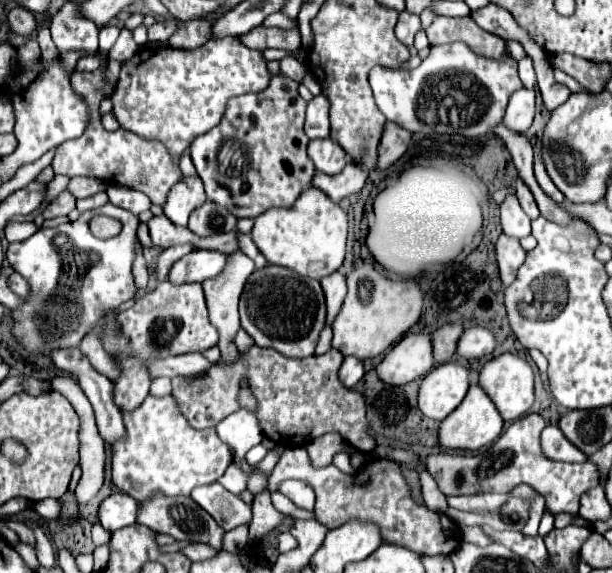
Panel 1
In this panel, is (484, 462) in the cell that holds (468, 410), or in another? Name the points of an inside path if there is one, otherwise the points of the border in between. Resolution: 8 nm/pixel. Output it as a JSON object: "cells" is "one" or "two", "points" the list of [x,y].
{"cells":"two","points":[[439,450],[471,454],[478,453],[492,446],[502,435]]}

